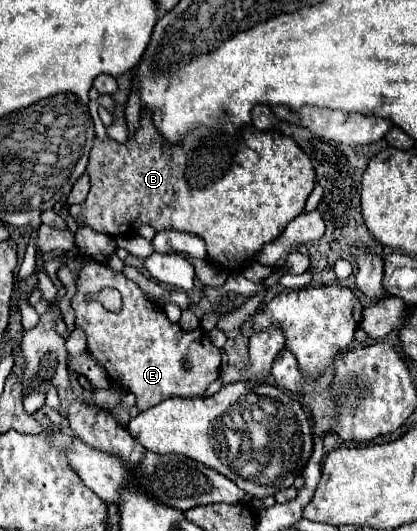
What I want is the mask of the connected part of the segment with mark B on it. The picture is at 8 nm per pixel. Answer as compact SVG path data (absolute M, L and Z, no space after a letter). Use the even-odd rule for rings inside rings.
M144 110L140 112L138 130L130 134L126 144L118 144L112 138L96 138L86 172L92 190L84 202L70 206L74 218L82 214L86 226L108 236L132 236L140 224L150 224L154 230L172 228L190 232L206 242L208 258L224 270L242 268L264 244L276 240L288 222L304 210L306 198L316 182L310 158L280 130L260 132L248 124L240 134L232 136L214 128L194 128L180 144L168 144L152 124L152 116Z

